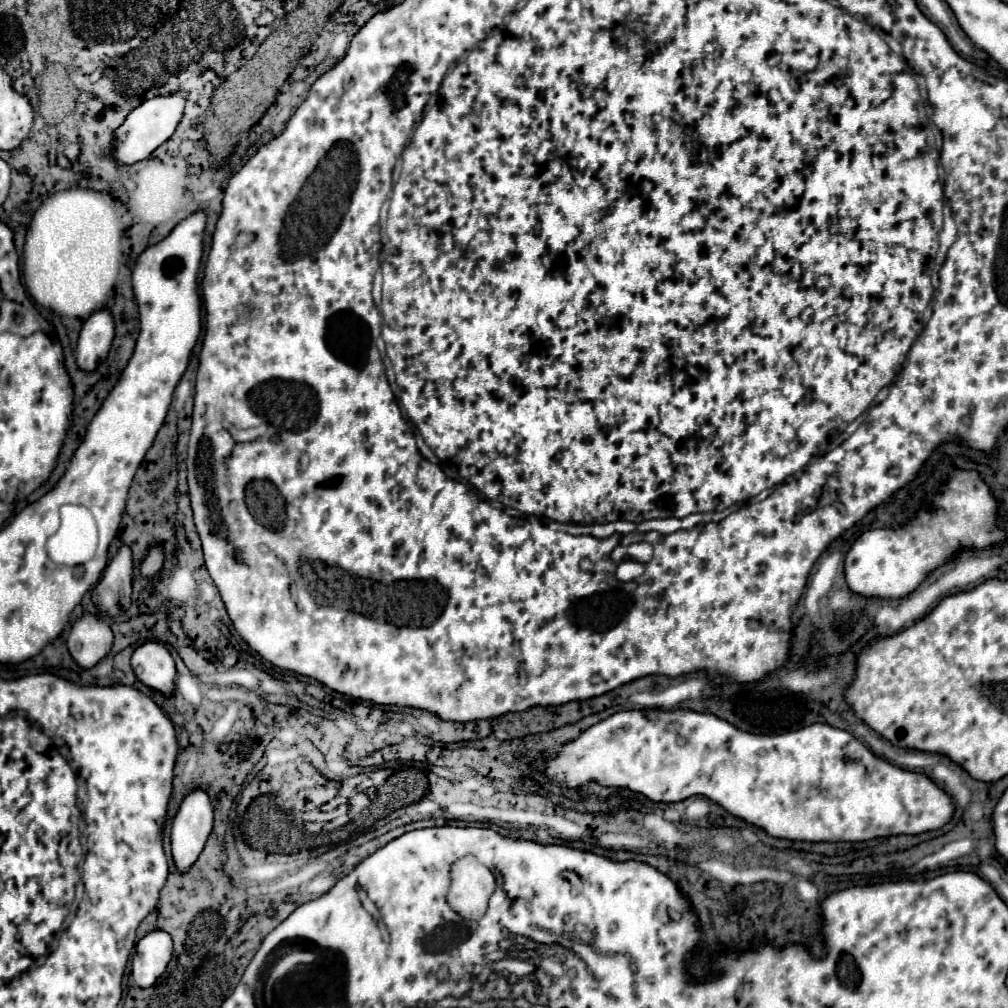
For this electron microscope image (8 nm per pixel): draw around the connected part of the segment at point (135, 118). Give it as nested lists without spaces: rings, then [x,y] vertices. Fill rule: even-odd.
[[[184,90],[144,100],[138,108],[134,108],[128,114],[128,118],[120,126],[120,130],[116,130],[114,158],[120,164],[132,164],[132,162],[140,162],[140,160],[148,158],[160,144],[164,144],[174,134],[174,130],[178,128],[182,116],[184,116],[184,106],[186,106],[186,92]]]

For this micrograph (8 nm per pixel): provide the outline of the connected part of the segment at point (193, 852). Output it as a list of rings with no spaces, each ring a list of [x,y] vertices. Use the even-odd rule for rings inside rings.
[[[202,788],[188,792],[172,820],[172,856],[180,872],[186,872],[200,856],[212,830],[212,804]]]

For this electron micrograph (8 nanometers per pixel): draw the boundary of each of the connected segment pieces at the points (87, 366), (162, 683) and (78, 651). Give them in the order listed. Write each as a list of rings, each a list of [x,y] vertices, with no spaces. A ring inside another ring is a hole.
[[[98,310],[84,322],[76,346],[76,362],[82,370],[94,370],[108,354],[114,338],[114,318],[110,310]]]
[[[146,642],[132,654],[132,668],[136,678],[148,688],[162,692],[164,696],[174,694],[176,664],[172,654],[158,642]]]
[[[84,614],[78,622],[74,622],[66,644],[74,662],[80,668],[90,670],[108,656],[112,648],[110,624],[100,622],[94,614]]]

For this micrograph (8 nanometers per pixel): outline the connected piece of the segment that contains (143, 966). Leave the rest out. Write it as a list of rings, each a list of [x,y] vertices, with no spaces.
[[[162,930],[148,932],[136,944],[136,952],[132,956],[132,978],[136,986],[150,988],[164,974],[172,958],[172,938]]]

